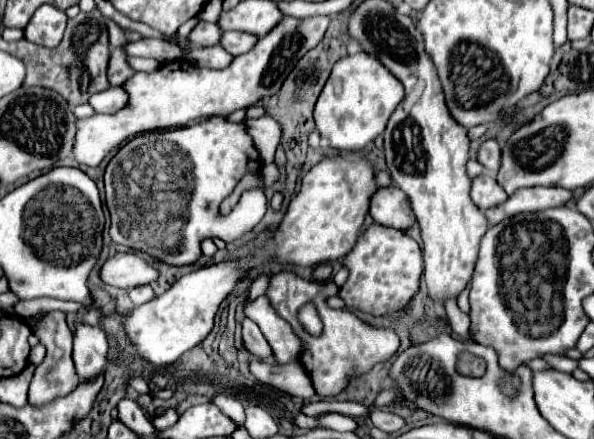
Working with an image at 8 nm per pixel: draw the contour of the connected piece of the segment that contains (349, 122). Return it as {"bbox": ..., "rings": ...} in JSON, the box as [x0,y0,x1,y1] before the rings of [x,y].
{"bbox":[315,52,403,150],"rings":[[[365,52],[345,56],[333,66],[333,72],[317,100],[315,124],[321,138],[329,140],[335,150],[361,150],[377,138],[397,104],[403,100],[403,84],[397,82],[389,70]]]}

